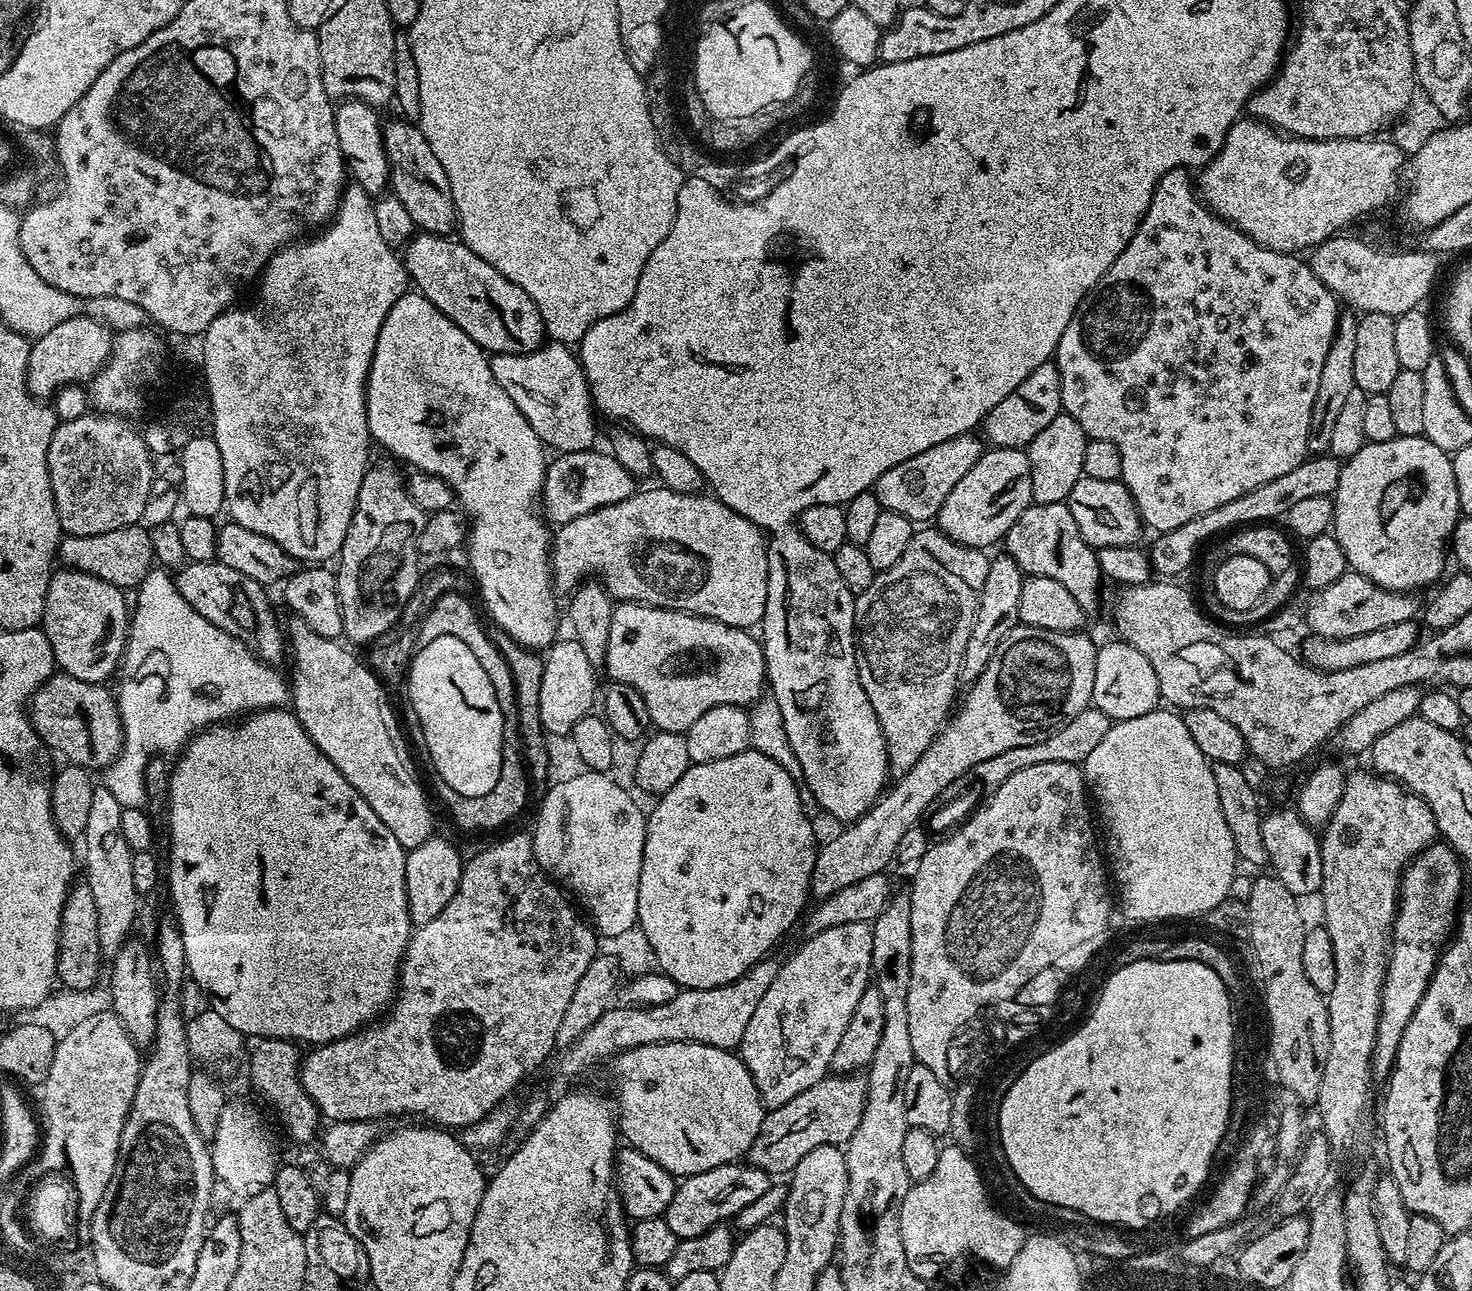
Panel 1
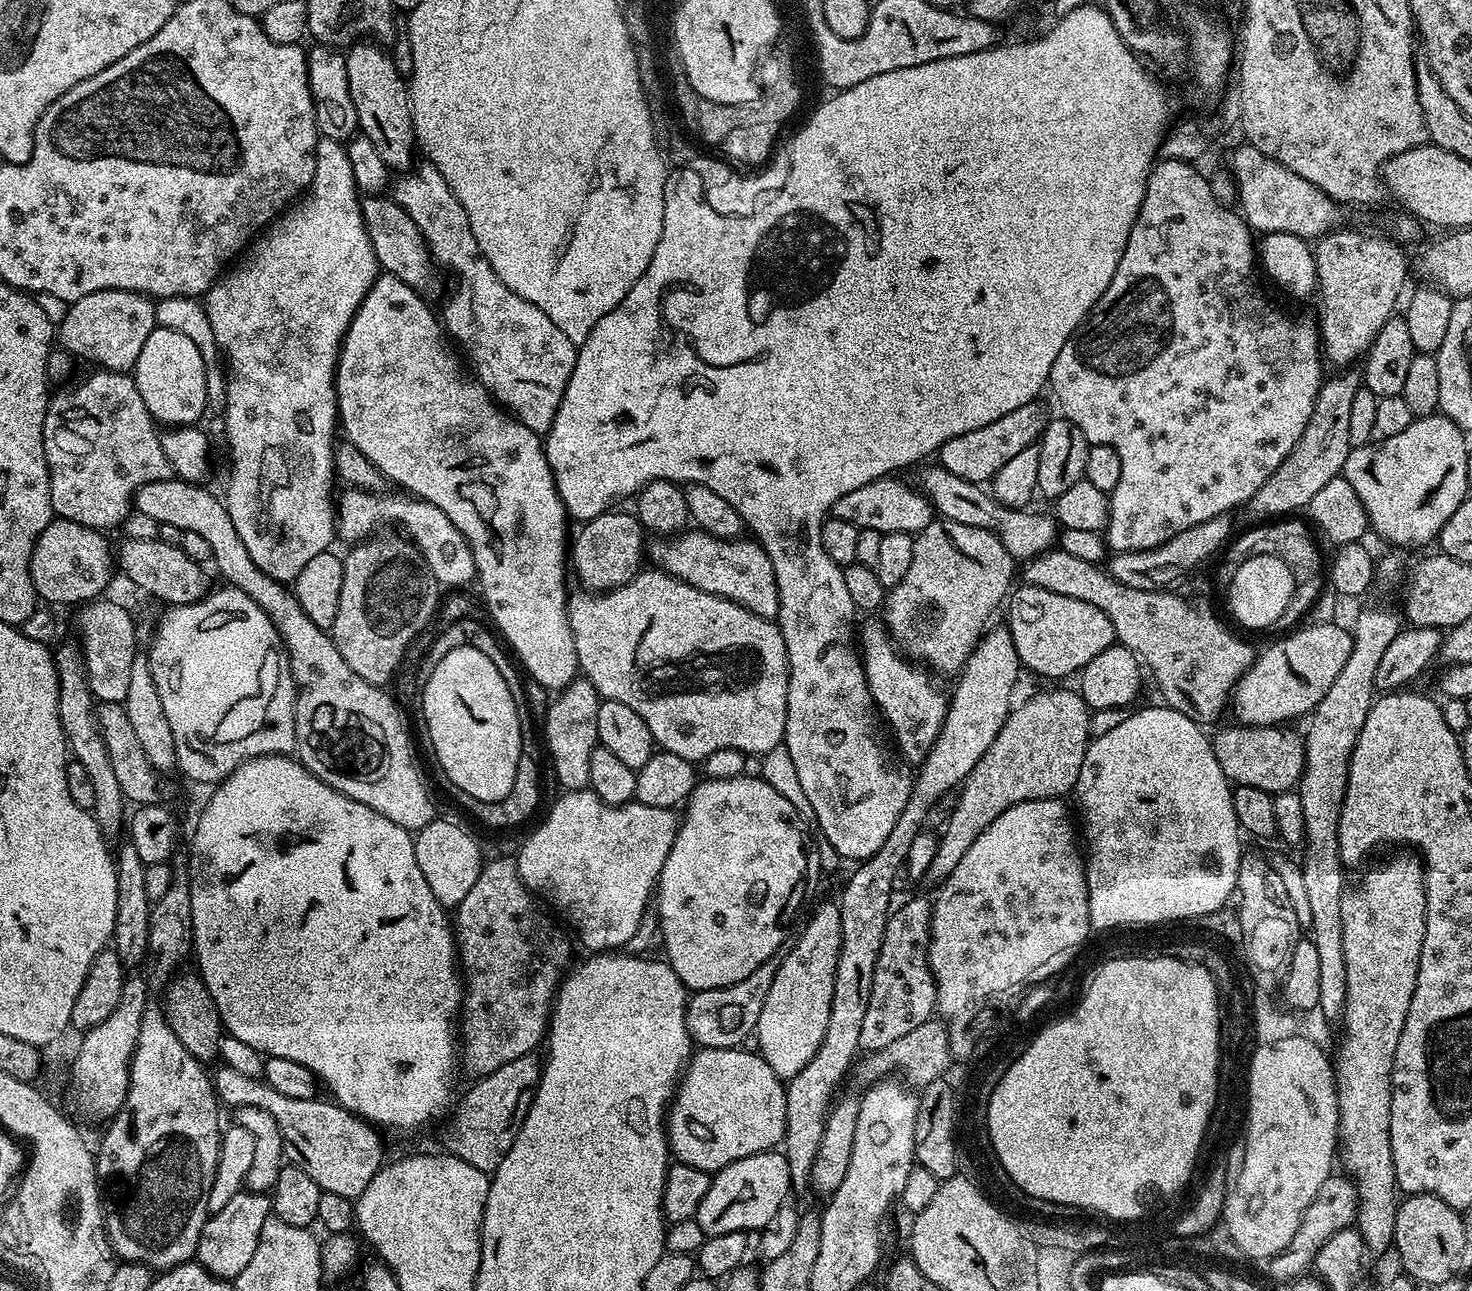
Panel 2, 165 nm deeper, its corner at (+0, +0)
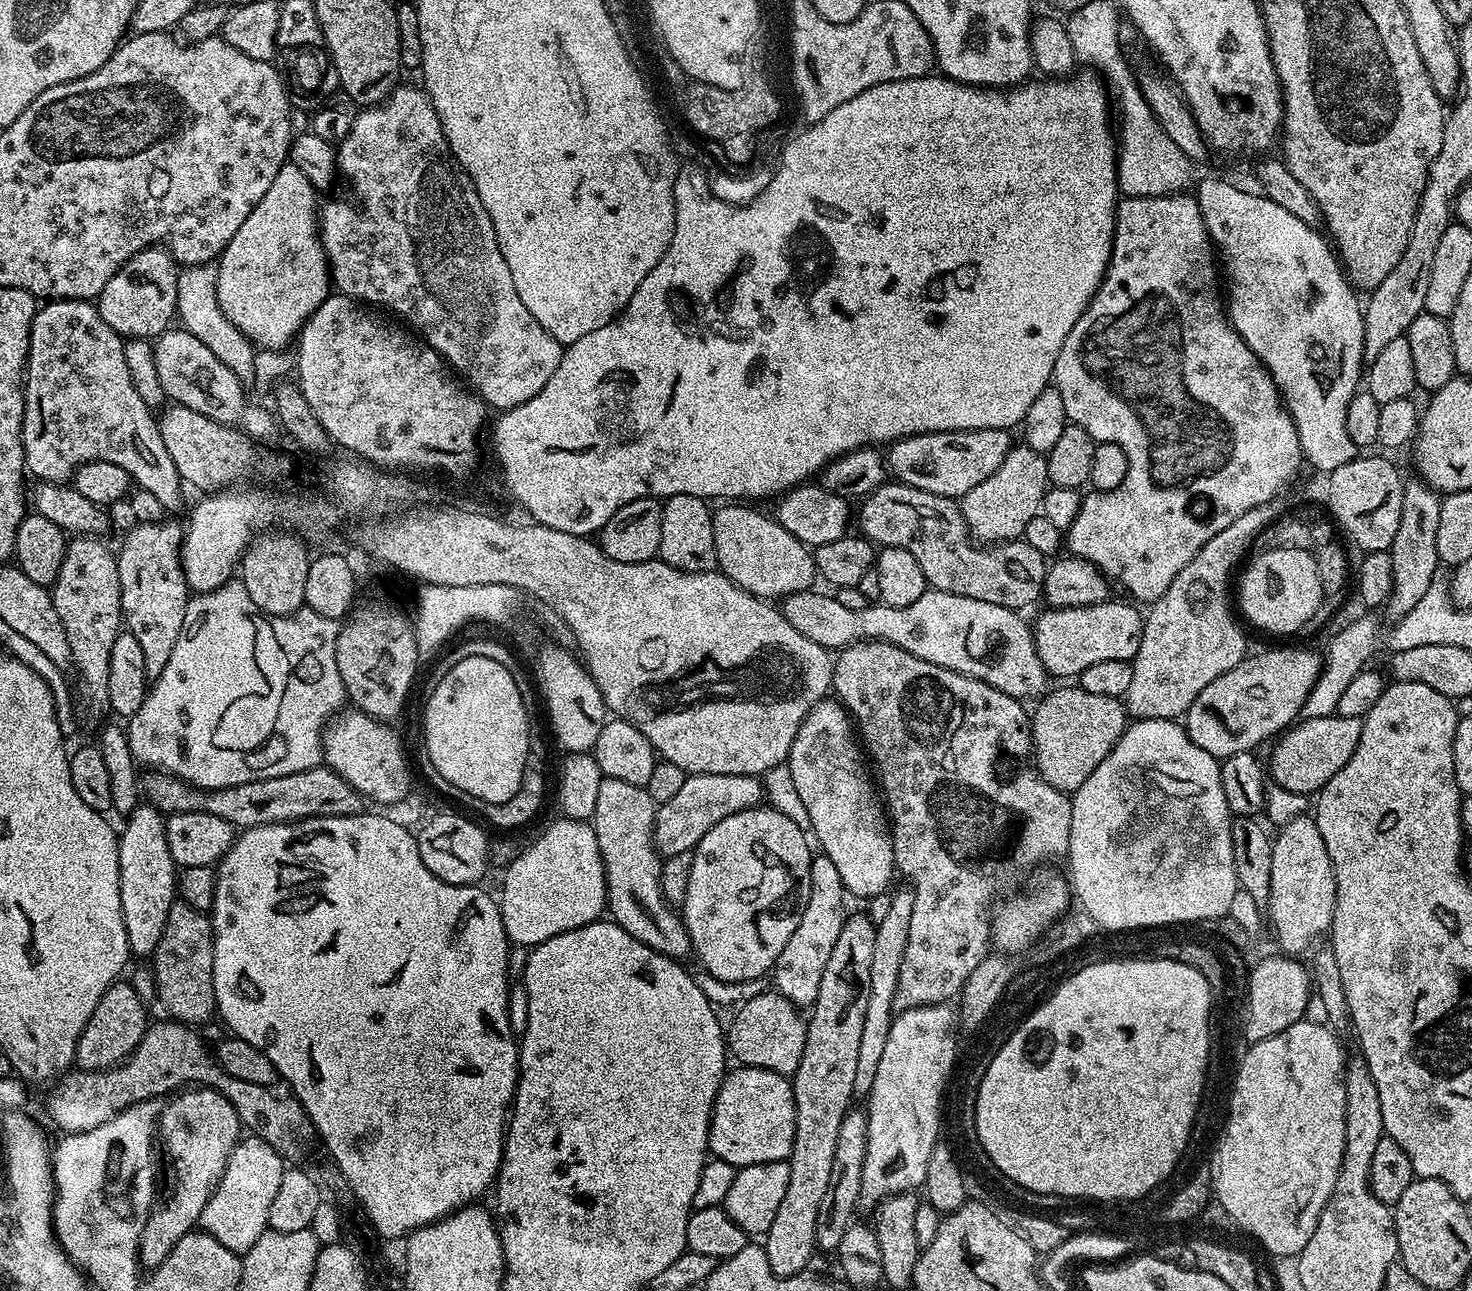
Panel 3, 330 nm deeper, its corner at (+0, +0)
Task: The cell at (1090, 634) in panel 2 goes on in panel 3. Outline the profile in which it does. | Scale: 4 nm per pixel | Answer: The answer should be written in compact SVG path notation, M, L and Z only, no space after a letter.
M1109 598L1085 608L1045 607L1036 624L1034 620L1031 630L1038 658L1049 677L1076 678L1082 670L1086 670L1086 666L1094 666L1094 662L1131 662L1138 654L1138 645L1142 642L1144 616L1136 609L1139 607L1135 603L1127 603Z

